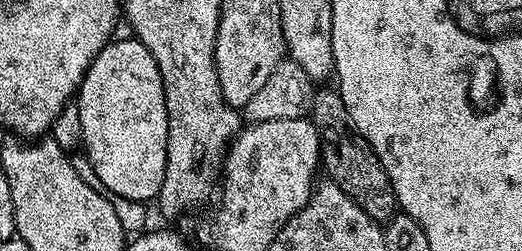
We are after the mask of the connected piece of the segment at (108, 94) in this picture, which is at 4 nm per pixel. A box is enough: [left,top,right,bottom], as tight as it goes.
[78,39,168,202]

